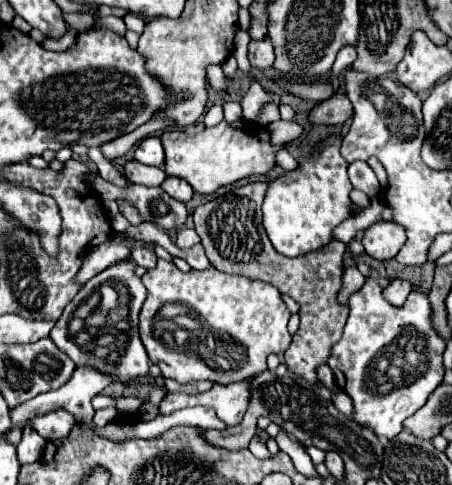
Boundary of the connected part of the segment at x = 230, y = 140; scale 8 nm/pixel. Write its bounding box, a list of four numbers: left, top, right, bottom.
[162,119,280,193]

